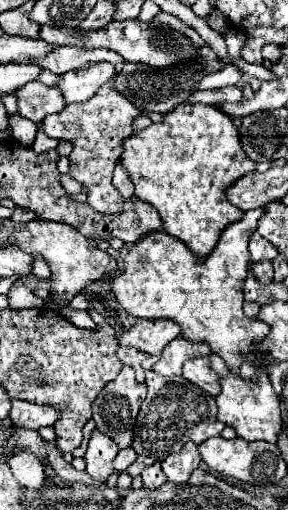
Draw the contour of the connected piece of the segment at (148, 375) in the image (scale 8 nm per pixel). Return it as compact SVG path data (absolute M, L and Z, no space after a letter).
M145 371L145 383L149 391L141 403L131 445L137 455L151 455L163 461L167 455L179 451L185 445L185 441L191 439L193 443L201 445L203 441L219 435L225 429L225 423L217 419L215 397L211 397L197 385L185 381L183 377L165 379L155 371Z

